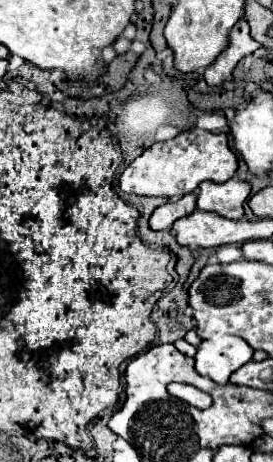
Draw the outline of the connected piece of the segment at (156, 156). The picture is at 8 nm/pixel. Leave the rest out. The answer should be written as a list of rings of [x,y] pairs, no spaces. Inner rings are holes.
[[[203,129],[181,131],[175,139],[153,143],[145,149],[121,175],[119,185],[125,193],[147,197],[183,197],[199,187],[201,181],[225,183],[239,167],[237,155],[229,149],[225,133],[209,133]]]

